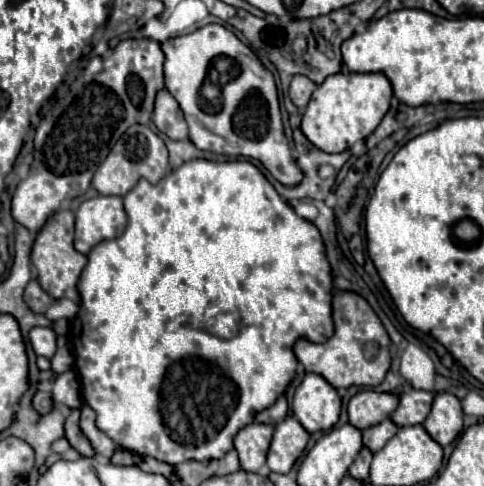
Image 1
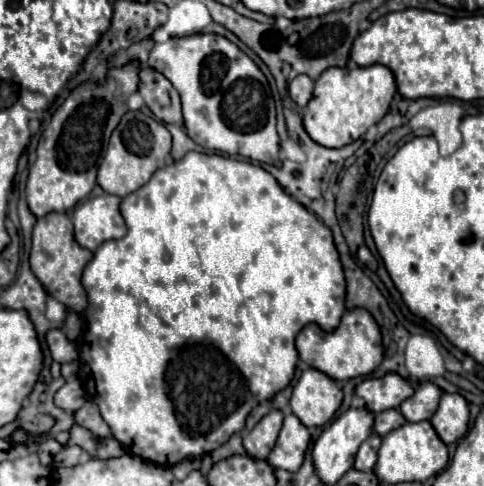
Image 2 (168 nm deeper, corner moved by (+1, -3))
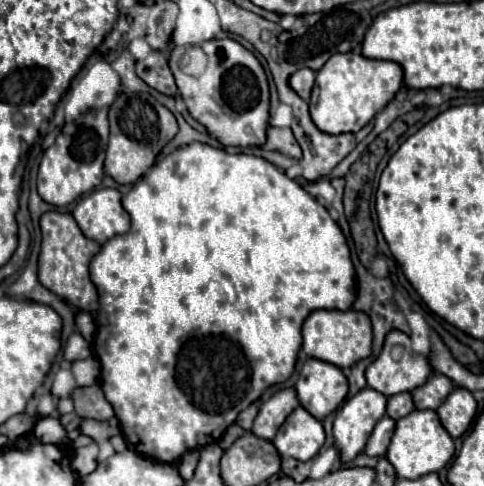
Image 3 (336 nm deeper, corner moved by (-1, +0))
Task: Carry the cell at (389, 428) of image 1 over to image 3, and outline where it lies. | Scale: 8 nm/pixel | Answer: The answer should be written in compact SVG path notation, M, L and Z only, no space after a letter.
M399 393L395 397L389 397L387 399L387 415L391 419L399 419L399 417L405 417L413 411L413 401L411 401L411 395L409 393Z

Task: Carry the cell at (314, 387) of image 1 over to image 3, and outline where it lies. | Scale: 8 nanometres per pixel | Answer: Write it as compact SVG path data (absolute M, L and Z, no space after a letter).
M307 359L295 385L299 403L315 417L325 419L347 397L347 379L343 371L319 359Z

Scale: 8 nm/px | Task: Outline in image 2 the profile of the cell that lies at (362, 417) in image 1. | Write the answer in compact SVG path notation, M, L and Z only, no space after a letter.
M389 372L383 378L365 378L357 384L355 394L361 396L371 412L383 412L389 408L399 408L403 400L413 396L413 386L407 378Z

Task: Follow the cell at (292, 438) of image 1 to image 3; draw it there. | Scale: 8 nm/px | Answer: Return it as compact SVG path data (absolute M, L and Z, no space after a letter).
M297 407L281 425L273 439L277 451L285 457L297 461L311 461L325 441L325 431L321 421L311 417L303 407Z

